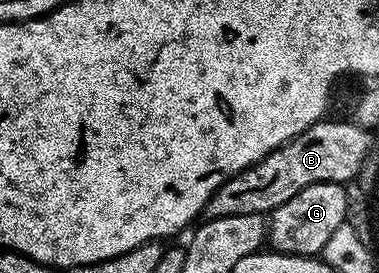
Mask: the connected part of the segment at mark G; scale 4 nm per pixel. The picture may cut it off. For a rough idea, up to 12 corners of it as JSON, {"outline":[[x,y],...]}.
{"outline":[[315,183],[267,217],[274,253],[317,257],[347,221],[345,185]]}

